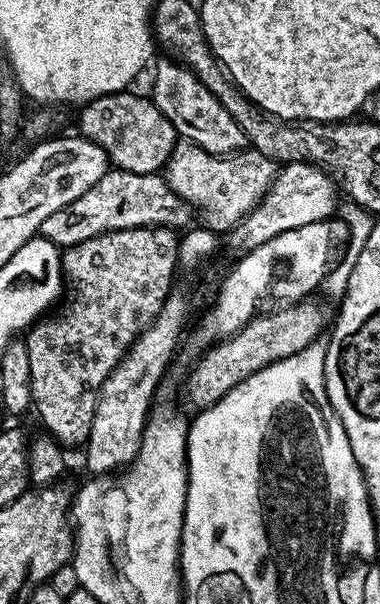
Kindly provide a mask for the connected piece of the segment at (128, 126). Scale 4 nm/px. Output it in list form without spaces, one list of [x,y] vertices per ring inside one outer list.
[[[131,90],[119,91],[117,95],[100,95],[83,104],[80,111],[79,134],[94,141],[108,155],[113,168],[130,173],[157,174],[168,164],[170,153],[178,141],[174,125],[154,105],[151,98],[132,95]]]

